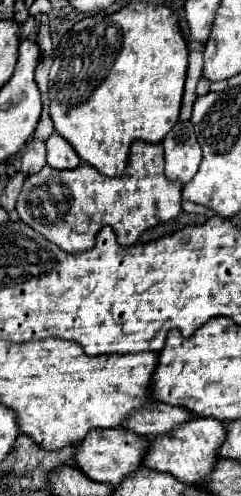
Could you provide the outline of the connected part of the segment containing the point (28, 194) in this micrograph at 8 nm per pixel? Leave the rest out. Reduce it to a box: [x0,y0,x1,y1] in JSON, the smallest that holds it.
[16,140,180,252]

